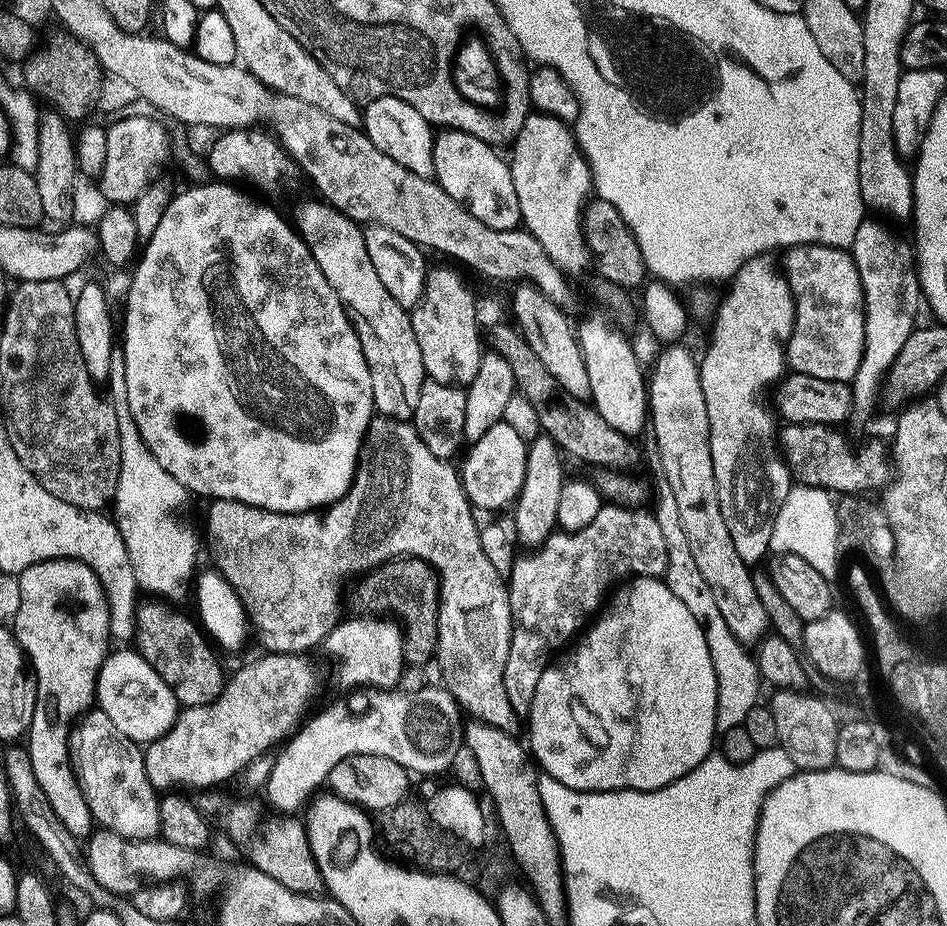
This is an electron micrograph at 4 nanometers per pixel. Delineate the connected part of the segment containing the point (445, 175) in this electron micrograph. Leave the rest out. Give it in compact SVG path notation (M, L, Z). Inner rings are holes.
M441 131L435 137L435 181L454 202L464 205L474 214L482 226L490 226L495 232L514 232L523 225L522 206L518 202L518 190L514 190L514 178L507 159L499 156L491 144L482 142L465 132Z

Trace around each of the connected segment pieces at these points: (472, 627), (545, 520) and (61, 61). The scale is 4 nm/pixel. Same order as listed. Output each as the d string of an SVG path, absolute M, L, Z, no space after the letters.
M376 418L364 438L352 489L337 504L321 512L281 514L233 500L217 500L208 512L208 532L224 551L219 571L240 596L251 623L261 628L260 636L269 653L308 654L311 648L319 649L328 639L327 627L316 628L316 596L336 596L342 591L334 576L336 572L356 578L361 575L360 568L372 570L393 558L423 560L432 565L440 582L436 667L442 674L443 687L459 702L465 715L516 736L520 734L522 722L506 694L505 680L514 627L510 588L483 553L477 513L464 492L461 473L452 467L449 461L434 458L426 450L411 423Z
M541 436L529 445L526 480L516 502L518 508L514 525L517 539L523 547L526 545L530 550L543 547L559 527L562 492L566 483L564 463L565 457L551 437Z
M64 30L49 38L47 48L33 55L23 65L22 72L28 91L40 98L45 96L56 107L53 109L68 122L86 119L95 108L122 109L137 98L134 86L110 82L104 67L100 65L100 59L80 39Z

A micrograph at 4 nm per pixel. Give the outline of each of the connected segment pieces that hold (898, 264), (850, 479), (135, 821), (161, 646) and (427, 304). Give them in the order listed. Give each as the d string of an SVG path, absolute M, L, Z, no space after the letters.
M870 218L860 227L860 234L852 247L853 261L863 282L866 296L866 354L858 374L851 384L853 413L857 419L870 419L880 402L883 386L898 354L915 332L924 295L916 252L913 245L890 232Z
M788 424L779 433L782 455L797 485L822 488L829 494L859 497L876 486L887 489L894 480L894 468L888 465L888 452L880 444L872 444L855 452L843 431L827 424Z
M92 710L75 725L70 747L80 789L101 829L127 840L154 840L160 836L161 797L146 774L141 745L127 740L109 722L106 713Z
M145 603L136 613L135 643L140 655L154 666L154 670L158 670L184 708L205 708L207 704L214 703L225 690L226 675L212 653L209 637L195 619L187 620L182 613L167 608L164 605L167 603L152 603L156 604Z
M433 267L429 271L423 300L411 313L412 325L414 334L418 334L418 346L422 346L425 373L439 384L469 386L478 377L486 352L480 349L482 328L476 317L478 297L455 272L457 269L452 268Z

